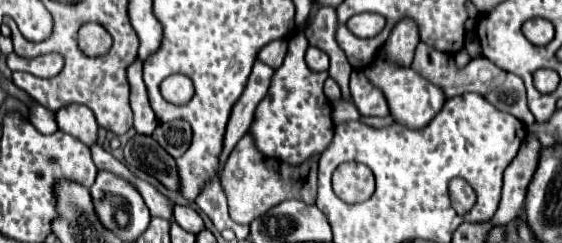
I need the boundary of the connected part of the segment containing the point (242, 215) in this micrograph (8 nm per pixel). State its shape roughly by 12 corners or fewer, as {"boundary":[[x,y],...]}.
{"boundary":[[251,131],[221,179],[231,219],[249,225],[285,199],[313,205],[317,159],[289,167]]}

